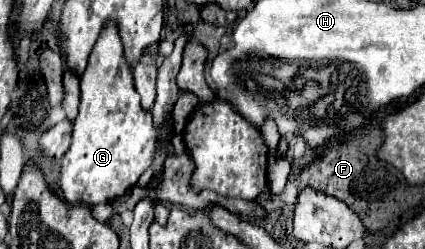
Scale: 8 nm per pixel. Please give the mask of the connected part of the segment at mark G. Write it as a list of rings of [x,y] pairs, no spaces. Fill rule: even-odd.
[[[110,21],[100,31],[100,37],[88,57],[86,71],[80,77],[80,113],[74,119],[74,137],[72,145],[62,157],[60,169],[60,193],[66,203],[72,205],[96,205],[112,203],[122,197],[130,187],[134,187],[140,175],[152,165],[156,151],[156,129],[152,123],[152,113],[144,111],[140,105],[140,95],[134,89],[132,69],[124,57],[122,39],[118,35],[118,25]]]

